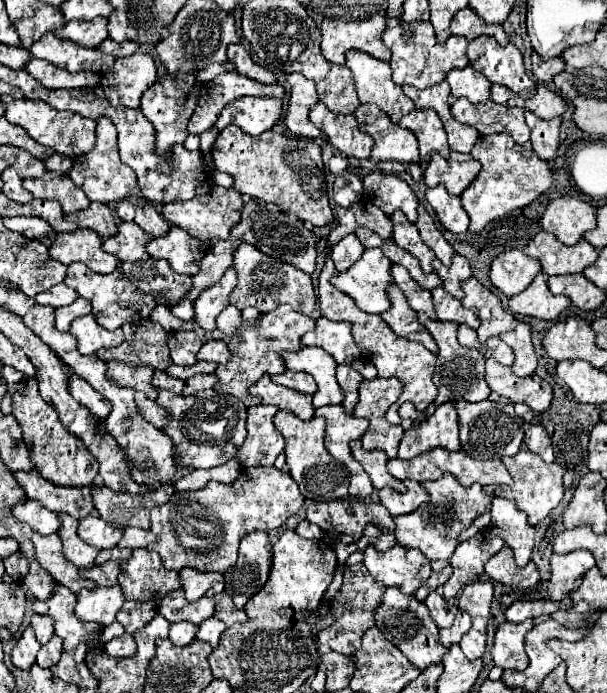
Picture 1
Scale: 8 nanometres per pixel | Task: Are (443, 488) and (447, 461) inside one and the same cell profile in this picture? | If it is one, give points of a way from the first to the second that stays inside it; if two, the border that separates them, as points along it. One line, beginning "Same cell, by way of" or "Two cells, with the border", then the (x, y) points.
Two cells, with the border (422, 483), (438, 480), (446, 473), (449, 473), (463, 486), (471, 487), (477, 483), (483, 487)

